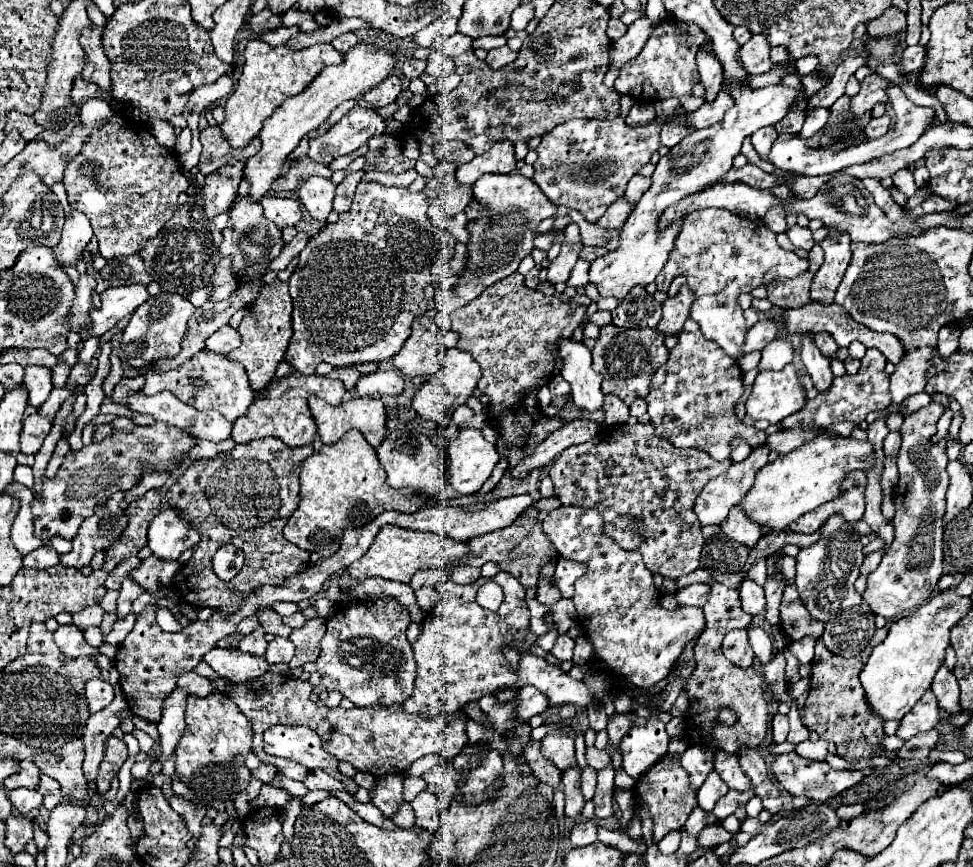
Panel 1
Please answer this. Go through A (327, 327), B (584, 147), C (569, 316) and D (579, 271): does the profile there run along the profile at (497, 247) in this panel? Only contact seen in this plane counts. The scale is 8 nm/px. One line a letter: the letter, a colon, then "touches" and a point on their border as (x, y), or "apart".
A: touches (447, 287)
B: touches (543, 192)
C: touches (481, 292)
D: apart

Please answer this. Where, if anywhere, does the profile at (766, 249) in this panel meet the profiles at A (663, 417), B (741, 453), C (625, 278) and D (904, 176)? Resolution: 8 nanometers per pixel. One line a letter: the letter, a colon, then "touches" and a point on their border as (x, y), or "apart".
A: touches (717, 344)
B: apart
C: touches (671, 249)
D: apart

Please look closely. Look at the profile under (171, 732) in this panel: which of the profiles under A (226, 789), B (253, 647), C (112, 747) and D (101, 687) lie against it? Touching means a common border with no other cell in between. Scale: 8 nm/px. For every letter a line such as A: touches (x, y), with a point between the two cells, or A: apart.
A: touches (185, 724)
B: apart
C: apart
D: apart

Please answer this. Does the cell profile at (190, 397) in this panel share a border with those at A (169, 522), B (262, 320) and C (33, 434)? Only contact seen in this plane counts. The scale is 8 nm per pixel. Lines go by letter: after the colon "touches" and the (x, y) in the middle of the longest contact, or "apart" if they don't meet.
A: apart
B: touches (244, 371)
C: apart

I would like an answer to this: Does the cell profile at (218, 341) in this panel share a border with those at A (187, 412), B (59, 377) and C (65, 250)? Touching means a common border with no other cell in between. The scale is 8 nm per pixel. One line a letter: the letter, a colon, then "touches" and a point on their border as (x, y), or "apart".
A: apart
B: apart
C: apart

